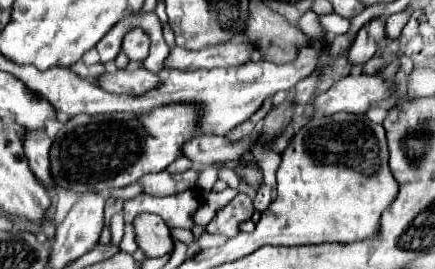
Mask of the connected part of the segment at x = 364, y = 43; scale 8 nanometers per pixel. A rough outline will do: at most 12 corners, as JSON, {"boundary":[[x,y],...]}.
{"boundary":[[384,18],[358,30],[348,58],[356,66],[374,56],[386,36]]}

